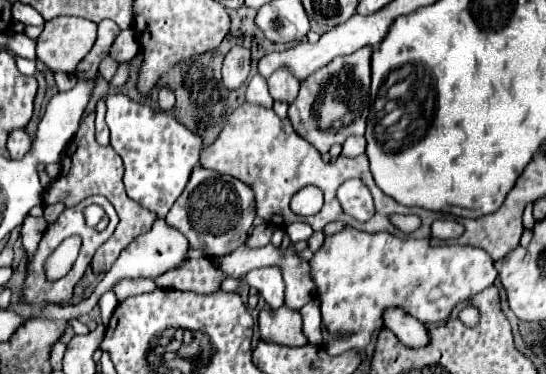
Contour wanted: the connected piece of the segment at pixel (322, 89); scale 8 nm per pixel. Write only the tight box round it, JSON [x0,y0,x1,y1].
[289,47,371,153]

